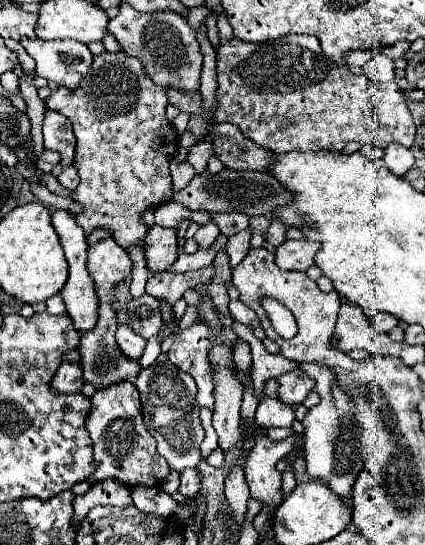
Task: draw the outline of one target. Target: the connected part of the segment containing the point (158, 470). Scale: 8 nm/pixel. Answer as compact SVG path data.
M131 382L113 384L105 390L97 390L91 396L87 430L91 434L95 454L95 474L87 478L87 482L97 484L99 480L111 478L127 488L135 488L135 486L159 486L169 476L171 470L165 458L157 454L155 440L143 426L139 392Z

